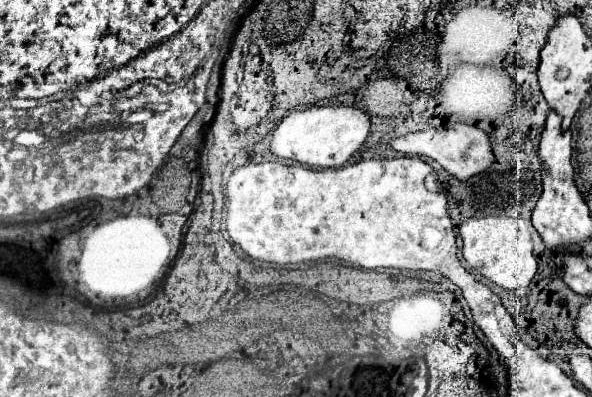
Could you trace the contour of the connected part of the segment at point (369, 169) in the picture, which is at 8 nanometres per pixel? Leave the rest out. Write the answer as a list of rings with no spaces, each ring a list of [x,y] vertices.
[[[400,157],[400,159],[382,159],[382,161],[360,161],[360,163],[352,163],[340,169],[306,169],[302,165],[282,165],[282,163],[250,163],[244,167],[238,167],[230,173],[228,181],[226,181],[226,197],[228,197],[228,209],[226,209],[226,227],[230,233],[230,239],[234,243],[238,243],[242,247],[242,251],[246,255],[250,255],[252,259],[258,261],[268,261],[268,263],[278,263],[278,265],[292,265],[292,263],[300,263],[300,261],[320,261],[324,257],[338,257],[338,259],[346,259],[352,265],[360,265],[364,269],[380,269],[380,267],[394,267],[394,269],[422,269],[422,271],[436,271],[442,273],[444,277],[448,277],[452,283],[456,283],[464,295],[464,299],[468,301],[470,309],[472,309],[472,317],[474,323],[482,329],[482,333],[486,335],[486,339],[494,345],[494,349],[500,355],[500,365],[506,369],[508,380],[514,375],[513,365],[516,363],[516,351],[514,343],[516,342],[516,325],[512,315],[506,311],[506,307],[502,305],[500,297],[492,293],[492,289],[488,285],[484,285],[482,281],[478,281],[470,271],[464,269],[464,265],[458,259],[458,247],[456,247],[456,235],[454,235],[454,225],[450,221],[450,215],[446,211],[446,195],[442,189],[442,183],[438,181],[436,171],[422,159],[418,157]]]

